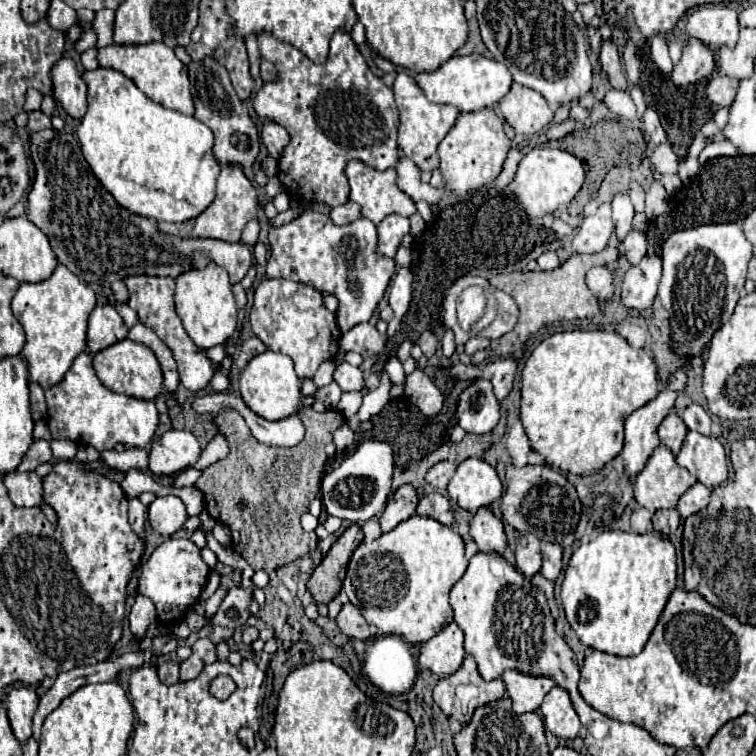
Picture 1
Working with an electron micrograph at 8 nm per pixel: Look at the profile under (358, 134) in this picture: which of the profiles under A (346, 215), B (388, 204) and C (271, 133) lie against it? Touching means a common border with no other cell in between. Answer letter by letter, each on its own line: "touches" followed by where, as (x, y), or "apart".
A: touches (340, 205)
B: touches (363, 163)
C: touches (287, 131)

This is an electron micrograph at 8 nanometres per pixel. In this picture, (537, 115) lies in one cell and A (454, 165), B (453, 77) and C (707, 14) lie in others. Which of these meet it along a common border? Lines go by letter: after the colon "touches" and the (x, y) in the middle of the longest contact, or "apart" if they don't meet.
A: touches (500, 115)
B: touches (504, 95)
C: apart

